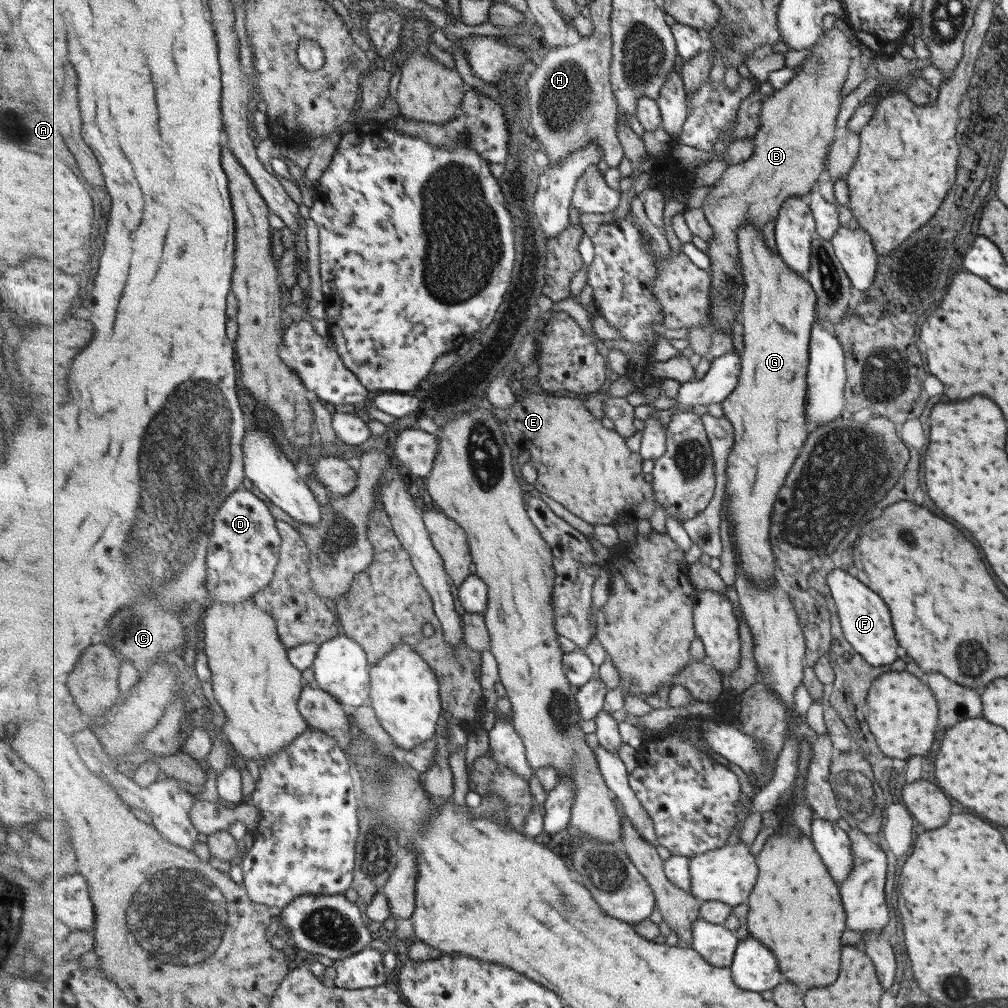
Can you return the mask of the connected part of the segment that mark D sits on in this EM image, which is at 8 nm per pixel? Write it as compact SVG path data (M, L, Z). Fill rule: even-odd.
M240 488L222 504L214 519L214 534L208 551L209 600L222 603L247 601L275 576L282 557L282 536L267 502L247 488Z

